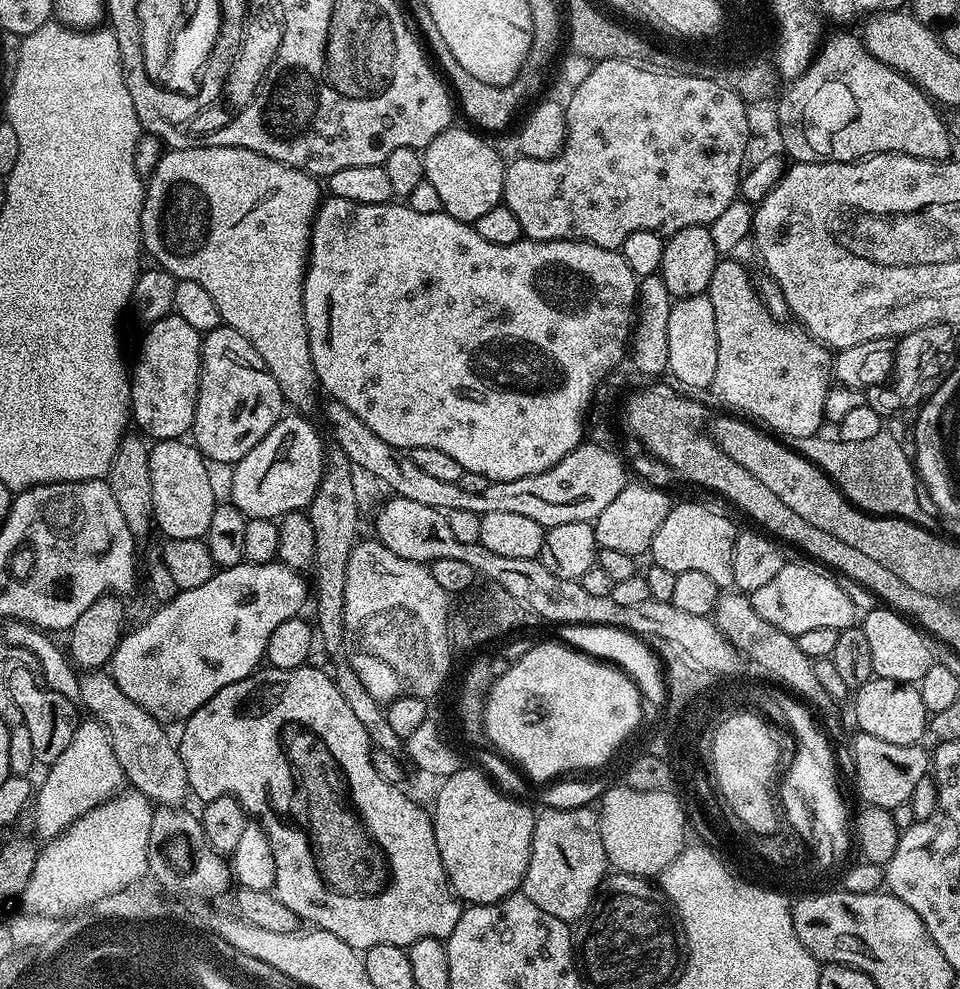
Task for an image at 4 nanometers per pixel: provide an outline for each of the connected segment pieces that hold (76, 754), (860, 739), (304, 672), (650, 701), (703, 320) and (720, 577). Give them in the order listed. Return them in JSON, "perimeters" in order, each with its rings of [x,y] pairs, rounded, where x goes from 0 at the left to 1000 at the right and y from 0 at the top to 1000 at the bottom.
{"perimeters":[[[[99,726],[89,727],[80,734],[77,746],[73,746],[73,754],[65,758],[65,766],[56,769],[47,781],[50,782],[46,790],[36,798],[35,816],[32,818],[33,833],[46,851],[63,844],[83,825],[116,809],[131,793],[128,777],[116,756],[116,746]]],[[[893,739],[891,743],[885,755],[890,766],[892,801],[900,808],[899,812],[926,819],[944,813],[952,803],[952,795],[956,795],[960,786],[968,784],[968,757],[963,757],[958,752],[922,750],[919,746],[910,746],[910,742],[898,739]]],[[[282,673],[272,674],[254,688],[238,692],[223,706],[213,711],[201,724],[191,729],[192,741],[185,746],[185,757],[190,770],[193,771],[194,785],[197,788],[199,804],[205,805],[208,811],[226,809],[229,805],[243,805],[253,815],[259,826],[269,827],[281,851],[281,859],[285,859],[285,876],[288,877],[288,897],[285,904],[314,931],[321,930],[326,939],[334,938],[351,948],[356,948],[366,959],[382,961],[385,957],[415,957],[425,959],[440,948],[452,948],[466,951],[467,946],[477,936],[477,928],[481,921],[480,911],[471,901],[467,885],[463,883],[460,868],[456,863],[456,851],[452,843],[450,826],[441,821],[427,806],[414,794],[399,789],[390,779],[388,762],[390,753],[383,747],[383,740],[373,730],[369,718],[365,718],[360,706],[356,706],[356,698],[352,698],[349,687],[342,684],[333,675],[318,673],[294,677]]],[[[588,631],[580,634],[580,643],[586,650],[620,666],[638,670],[658,685],[667,700],[668,727],[678,730],[684,720],[693,716],[695,689],[689,666],[666,643],[650,635],[627,633],[626,631]]],[[[734,297],[732,299],[715,299],[705,302],[698,313],[698,322],[695,327],[694,343],[697,347],[697,366],[695,375],[705,389],[714,388],[717,392],[741,393],[744,386],[744,373],[748,371],[748,338],[744,330],[744,305]]],[[[701,509],[700,515],[694,520],[694,528],[685,532],[685,540],[681,540],[679,545],[678,569],[703,579],[727,576],[738,581],[750,596],[761,596],[765,584],[763,553],[768,537],[768,531],[763,531],[752,519],[733,510]]]]}

